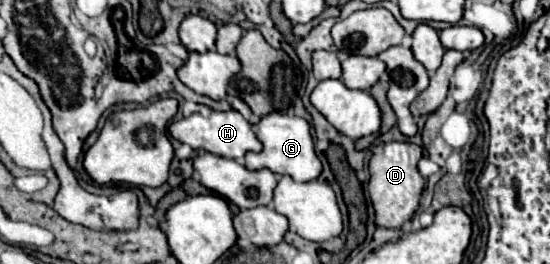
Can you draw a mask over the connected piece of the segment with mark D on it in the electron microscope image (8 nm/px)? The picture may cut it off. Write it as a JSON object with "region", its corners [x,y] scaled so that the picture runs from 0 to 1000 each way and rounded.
{"region":[[[705,538],[691,576],[675,595],[669,636],[673,655],[673,754],[684,795],[684,856],[724,864],[745,833],[760,788],[771,674],[764,667],[756,621],[767,598],[767,561],[745,538]]]}

